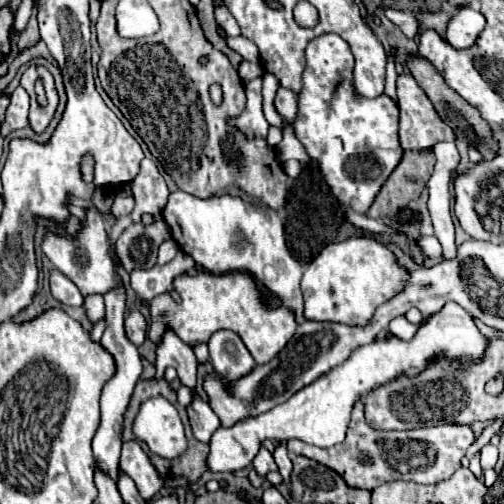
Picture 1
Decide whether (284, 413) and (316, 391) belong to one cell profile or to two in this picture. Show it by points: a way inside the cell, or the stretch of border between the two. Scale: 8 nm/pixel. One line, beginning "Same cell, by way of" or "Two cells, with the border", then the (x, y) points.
Same cell, by way of (304, 407)

